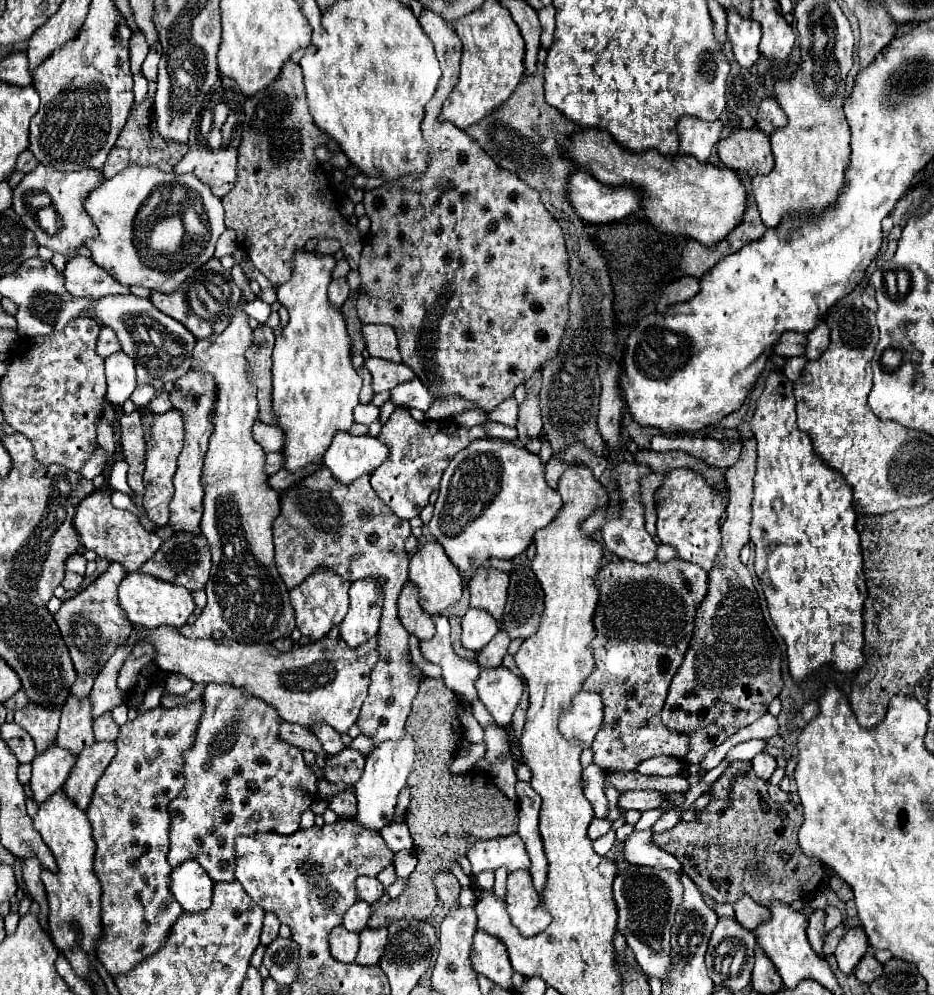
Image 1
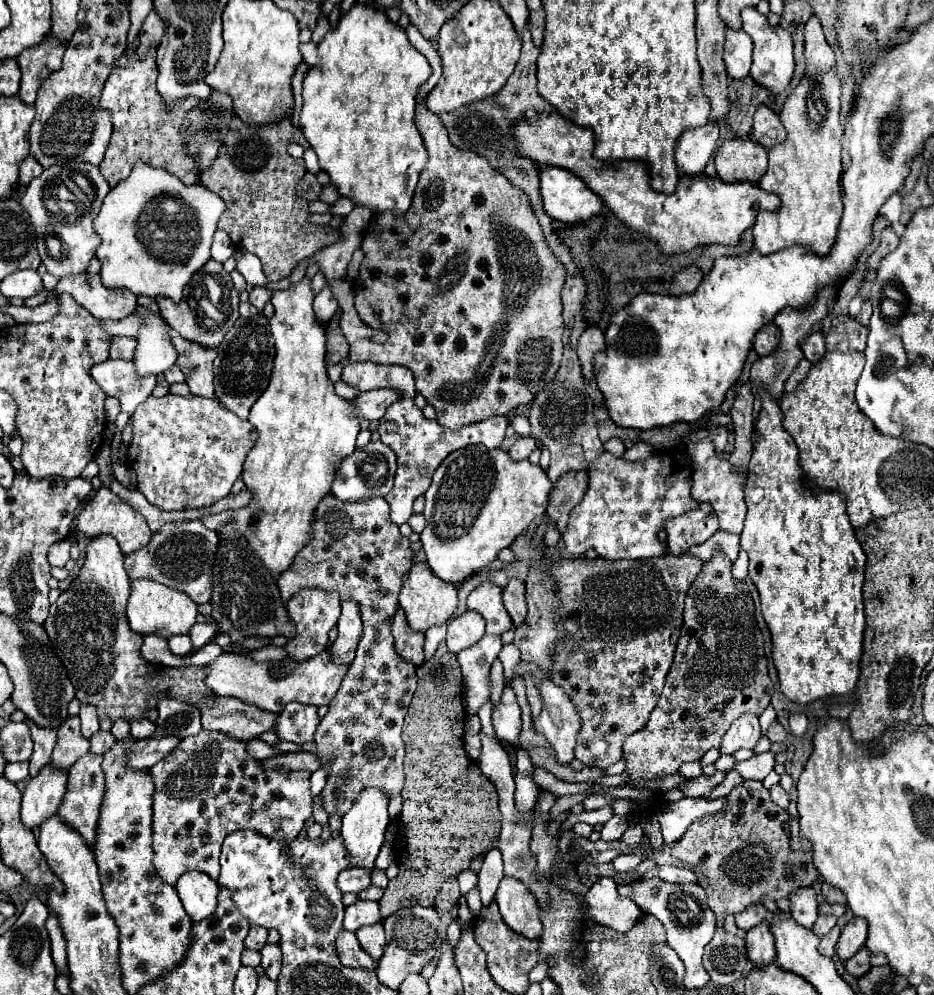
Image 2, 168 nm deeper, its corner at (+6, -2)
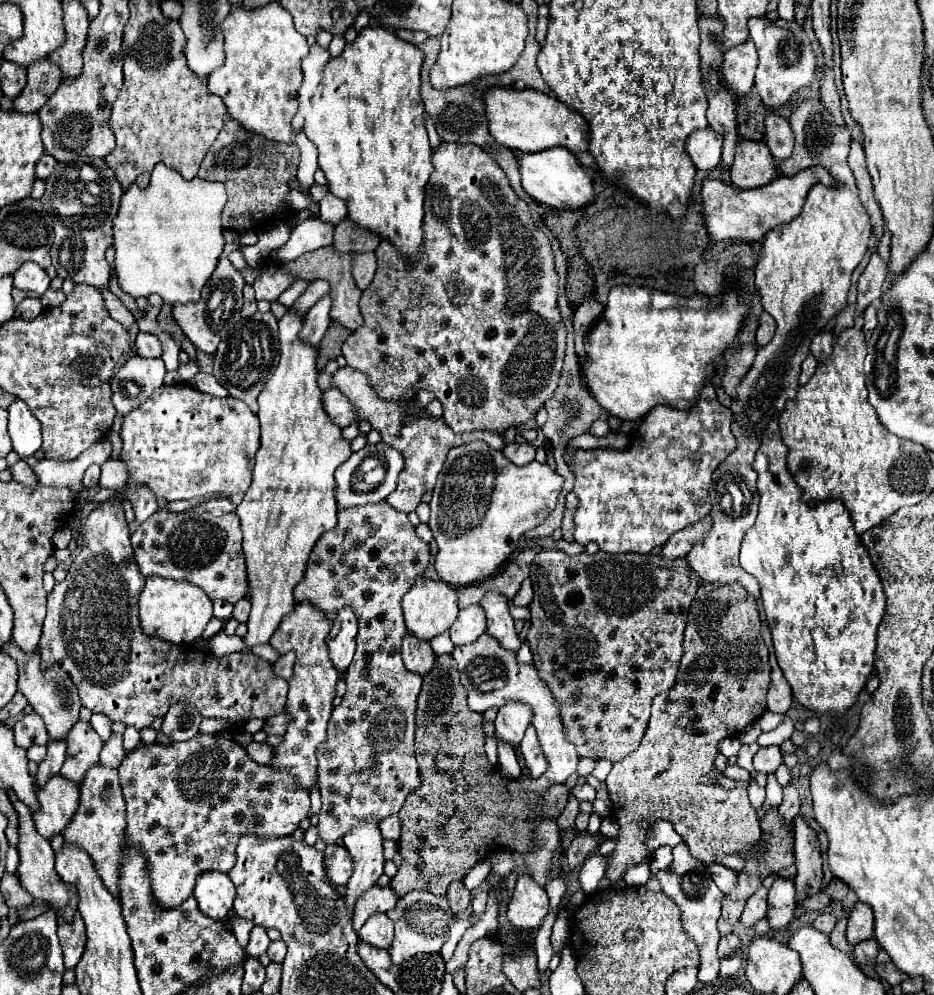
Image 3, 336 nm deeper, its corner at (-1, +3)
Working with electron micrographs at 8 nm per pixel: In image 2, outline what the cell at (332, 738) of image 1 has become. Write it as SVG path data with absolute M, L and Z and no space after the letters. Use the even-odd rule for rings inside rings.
M288 703L284 711L280 711L276 719L276 727L272 729L278 739L292 743L308 743L314 739L314 731L320 719L316 715L316 707L304 703Z

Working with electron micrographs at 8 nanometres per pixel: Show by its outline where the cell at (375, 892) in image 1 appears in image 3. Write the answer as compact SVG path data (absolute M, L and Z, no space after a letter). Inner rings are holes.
M329 844L325 848L325 868L333 884L345 886L353 874L353 862L347 848L341 844Z

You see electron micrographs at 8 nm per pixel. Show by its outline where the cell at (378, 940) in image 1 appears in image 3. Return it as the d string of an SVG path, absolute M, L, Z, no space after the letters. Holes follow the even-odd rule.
M377 914L371 916L357 934L363 942L371 946L389 948L393 942L393 922L387 918L387 914Z

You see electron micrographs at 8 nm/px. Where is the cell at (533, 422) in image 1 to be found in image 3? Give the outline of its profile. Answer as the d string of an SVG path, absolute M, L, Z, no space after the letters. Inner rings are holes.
M513 442L513 444L509 444L505 450L503 450L503 454L513 462L513 464L517 464L517 466L523 466L523 464L529 464L531 460L535 460L535 446L531 446L531 444L517 444L517 442Z

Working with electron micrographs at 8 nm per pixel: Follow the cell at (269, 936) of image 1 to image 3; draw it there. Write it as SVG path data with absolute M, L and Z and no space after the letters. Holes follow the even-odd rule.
M255 926L251 930L251 940L249 940L249 946L247 946L247 954L257 958L259 954L263 954L269 946L269 936L267 936L267 930L263 926Z

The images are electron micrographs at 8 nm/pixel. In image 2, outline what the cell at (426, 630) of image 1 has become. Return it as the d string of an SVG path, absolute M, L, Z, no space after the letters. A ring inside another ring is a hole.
M398 609L394 623L392 623L392 637L394 637L394 649L396 653L408 661L420 667L424 663L424 633L416 633L408 627L404 611Z

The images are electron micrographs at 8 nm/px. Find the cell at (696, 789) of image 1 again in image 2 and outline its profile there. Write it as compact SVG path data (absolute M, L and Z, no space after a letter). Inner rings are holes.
M772 751L758 753L758 755L750 757L748 761L740 761L736 765L736 771L744 779L756 779L756 781L762 781L772 769L774 769L774 753Z

